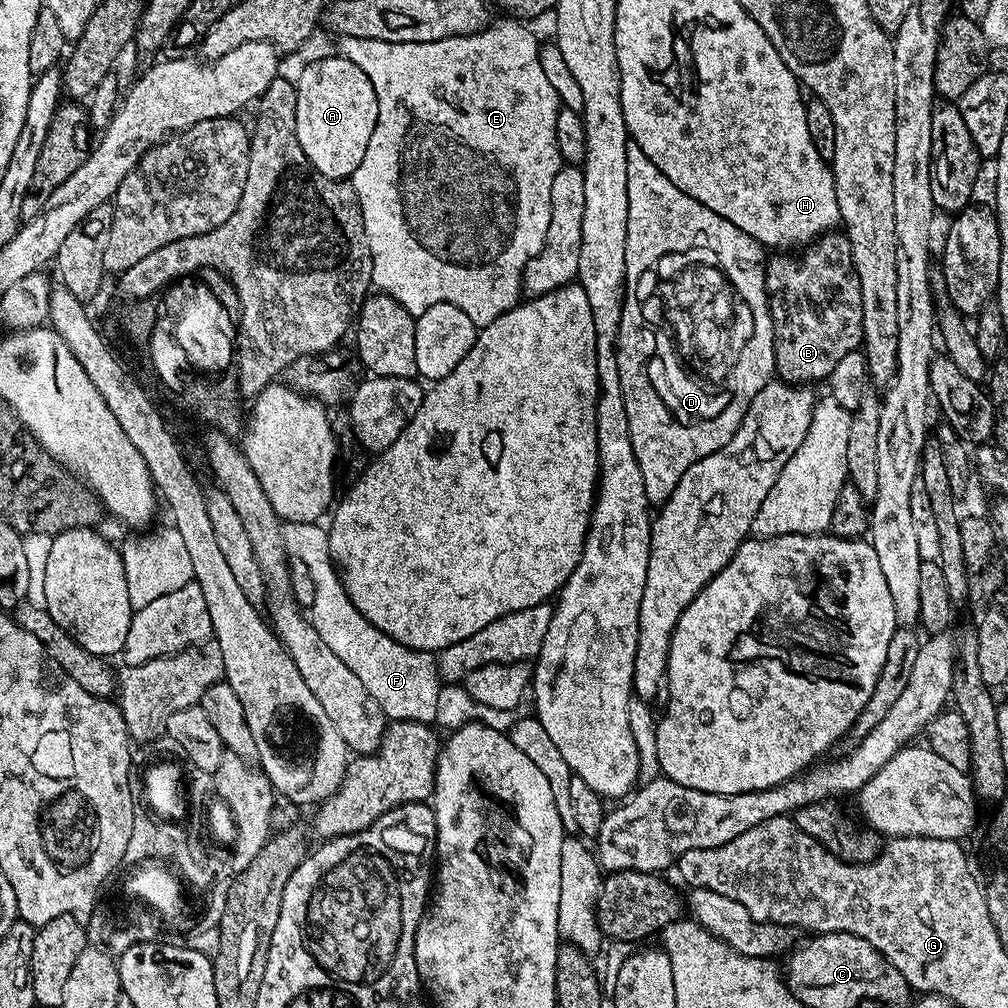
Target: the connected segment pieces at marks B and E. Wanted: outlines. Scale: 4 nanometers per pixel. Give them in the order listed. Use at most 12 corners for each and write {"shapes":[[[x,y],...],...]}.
{"shapes":[[[847,236],[767,261],[779,379],[827,381],[861,347]],[[516,18],[339,41],[372,288],[477,326],[550,226],[562,105]]]}

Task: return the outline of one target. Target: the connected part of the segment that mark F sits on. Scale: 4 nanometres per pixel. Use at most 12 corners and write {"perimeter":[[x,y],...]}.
{"perimeter":[[320,522],[285,523],[314,580],[318,638],[389,721],[431,725],[433,653],[394,642],[350,602]]}

